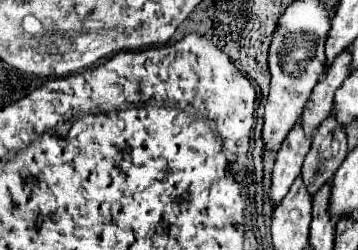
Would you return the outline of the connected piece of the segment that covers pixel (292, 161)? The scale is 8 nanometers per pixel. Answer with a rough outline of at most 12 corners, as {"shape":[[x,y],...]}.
{"shape":[[297,122],[277,152],[269,194],[279,204],[309,152]]}

